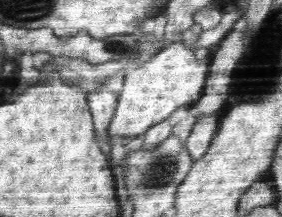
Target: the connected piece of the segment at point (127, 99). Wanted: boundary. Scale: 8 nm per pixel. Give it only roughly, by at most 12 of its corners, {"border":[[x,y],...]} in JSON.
{"border":[[171,42],[129,68],[111,138],[201,97],[210,59]]}

